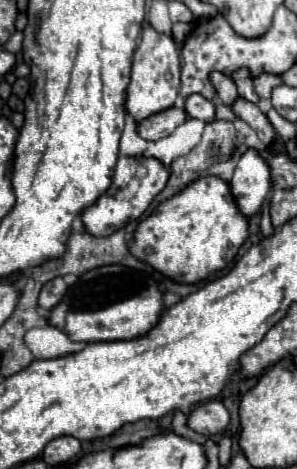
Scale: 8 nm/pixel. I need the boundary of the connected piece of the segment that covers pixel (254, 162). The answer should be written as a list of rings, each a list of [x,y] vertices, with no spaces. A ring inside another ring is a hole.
[[[250,148],[238,158],[230,188],[244,216],[258,214],[270,192],[270,168],[258,150]]]

